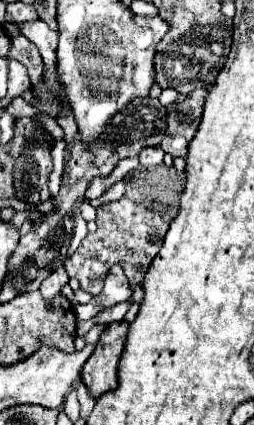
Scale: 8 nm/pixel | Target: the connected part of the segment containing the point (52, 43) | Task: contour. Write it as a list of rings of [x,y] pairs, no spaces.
[[[34,20],[34,22],[24,22],[24,24],[16,24],[20,34],[24,34],[32,44],[36,44],[36,48],[40,50],[40,56],[44,60],[44,76],[48,87],[55,91],[60,88],[60,84],[56,78],[58,47],[58,32],[50,30],[46,22],[42,20]]]

